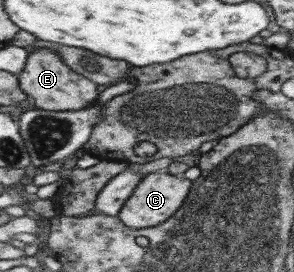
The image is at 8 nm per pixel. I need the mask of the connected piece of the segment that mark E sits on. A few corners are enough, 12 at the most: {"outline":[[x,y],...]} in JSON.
{"outline":[[58,51],[32,52],[22,89],[47,111],[97,104],[99,84]]}

